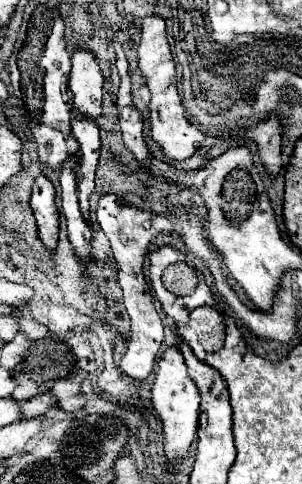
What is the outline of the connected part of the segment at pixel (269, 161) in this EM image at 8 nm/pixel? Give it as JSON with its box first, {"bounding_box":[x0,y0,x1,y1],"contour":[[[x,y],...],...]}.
{"bounding_box":[240,117,282,177],"contour":[[[268,117],[266,121],[260,121],[256,127],[240,129],[241,137],[254,139],[258,145],[258,153],[262,163],[266,165],[266,171],[270,177],[276,177],[282,159],[280,159],[280,147],[282,147],[282,123],[280,117]]]}

